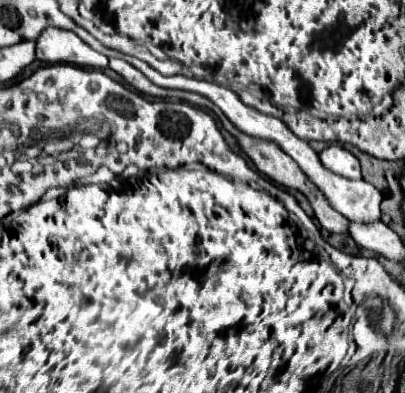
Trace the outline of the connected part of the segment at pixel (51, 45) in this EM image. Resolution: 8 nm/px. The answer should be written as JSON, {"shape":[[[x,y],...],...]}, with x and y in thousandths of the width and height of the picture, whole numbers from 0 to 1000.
{"shape":[[[116,74],[106,94],[91,104],[91,150],[106,160],[170,160],[190,170],[230,170],[230,176],[259,176],[264,145],[230,130],[215,109],[205,109],[185,84],[165,84],[160,74]]]}

